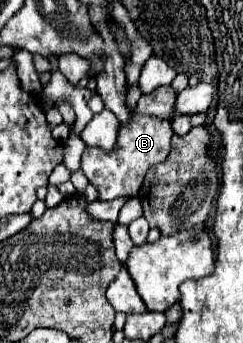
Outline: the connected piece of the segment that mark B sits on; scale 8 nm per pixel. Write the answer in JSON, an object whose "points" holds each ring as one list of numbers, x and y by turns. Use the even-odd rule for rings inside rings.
{"points":[[133,113,133,121,121,127,113,153,101,153,101,149,85,147,81,157,81,171,87,175,89,183,99,189,99,199,109,201,115,197,135,197,143,183,147,167,163,161,169,155,171,137,171,121,157,117,137,117,137,113]]}

